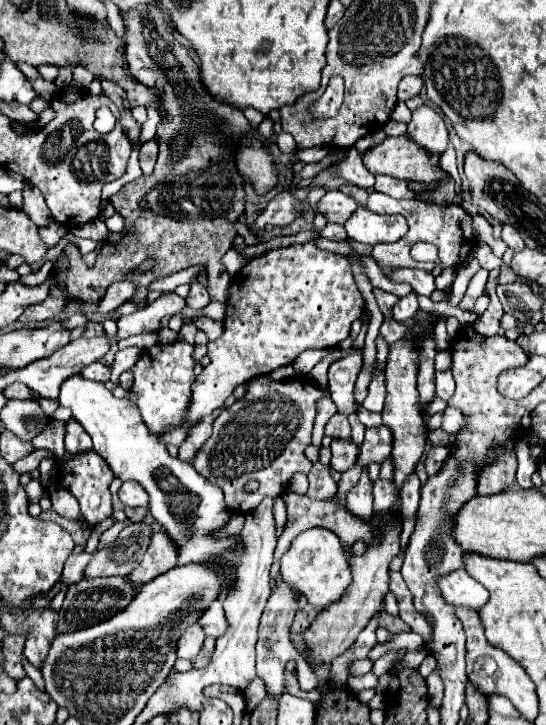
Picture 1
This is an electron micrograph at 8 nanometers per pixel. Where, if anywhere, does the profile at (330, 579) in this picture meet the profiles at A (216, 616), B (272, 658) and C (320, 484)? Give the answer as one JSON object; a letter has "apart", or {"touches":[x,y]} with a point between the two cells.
{"A":"apart","B":{"touches":[293,584]},"C":"apart"}

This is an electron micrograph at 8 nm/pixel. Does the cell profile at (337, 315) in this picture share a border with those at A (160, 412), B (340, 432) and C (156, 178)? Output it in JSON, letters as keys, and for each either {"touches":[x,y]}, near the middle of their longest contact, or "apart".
{"A":{"touches":[187,411]},"B":"apart","C":{"touches":[228,289]}}

